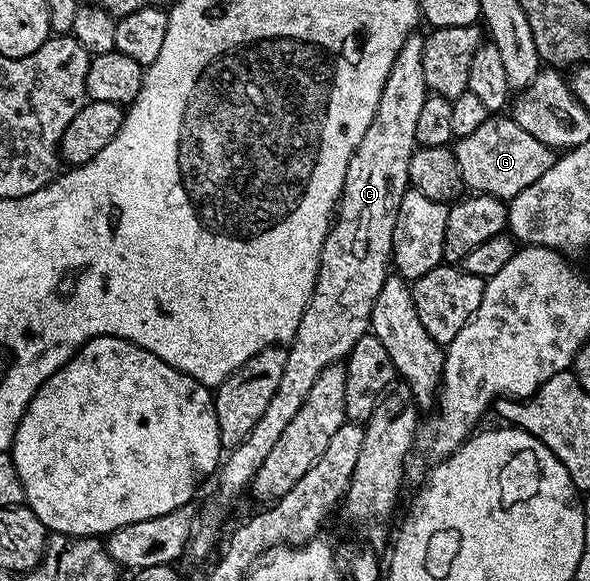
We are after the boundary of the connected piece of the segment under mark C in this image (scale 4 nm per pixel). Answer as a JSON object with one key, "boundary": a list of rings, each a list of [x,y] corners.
{"boundary":[[[418,35],[408,37],[407,42],[397,51],[397,59],[393,59],[393,67],[389,79],[385,79],[385,87],[381,91],[381,99],[377,111],[373,115],[373,123],[369,123],[369,131],[361,135],[361,143],[357,143],[357,151],[349,159],[349,167],[345,171],[345,183],[337,206],[337,216],[327,231],[327,238],[323,244],[323,250],[319,256],[319,274],[313,287],[313,295],[305,307],[305,315],[301,315],[301,323],[297,323],[297,335],[286,346],[287,362],[285,372],[281,375],[281,384],[269,401],[269,407],[265,409],[265,415],[257,421],[257,427],[249,431],[246,437],[236,449],[226,454],[225,460],[217,470],[219,486],[215,489],[215,498],[201,509],[198,518],[198,528],[191,534],[189,546],[190,556],[207,557],[215,540],[219,537],[219,524],[227,517],[227,508],[248,490],[254,481],[257,471],[269,459],[269,451],[281,439],[285,427],[289,427],[293,415],[301,411],[301,403],[309,399],[309,391],[313,383],[317,383],[317,375],[325,371],[330,365],[342,362],[347,354],[353,351],[357,339],[364,337],[371,328],[371,316],[373,315],[373,303],[377,295],[381,295],[381,287],[389,276],[391,260],[391,244],[393,243],[393,227],[397,223],[397,211],[405,191],[409,187],[411,176],[409,175],[409,163],[411,156],[415,154],[417,135],[417,119],[425,99],[429,96],[429,90],[425,83],[425,67],[423,66],[424,38]]]}

